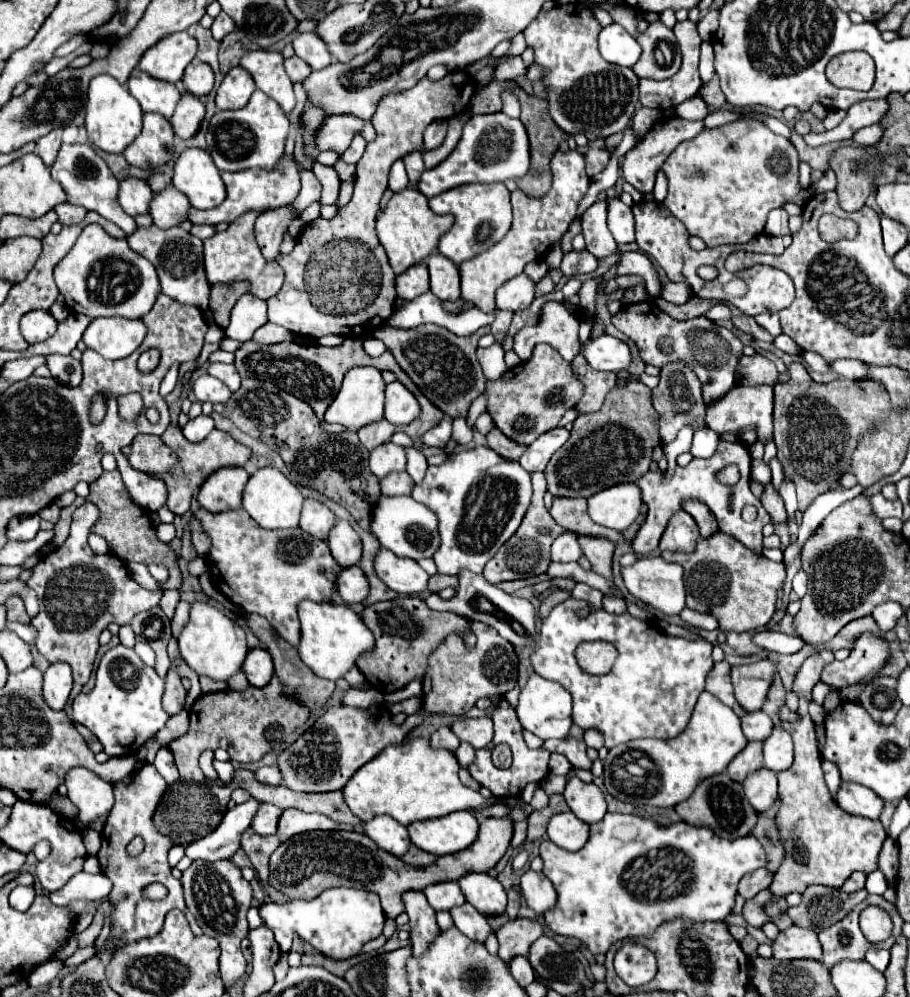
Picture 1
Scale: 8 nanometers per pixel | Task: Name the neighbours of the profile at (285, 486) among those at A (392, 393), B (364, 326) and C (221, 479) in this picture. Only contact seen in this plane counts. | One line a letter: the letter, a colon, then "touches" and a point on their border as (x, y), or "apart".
A: apart
B: apart
C: touches (243, 490)

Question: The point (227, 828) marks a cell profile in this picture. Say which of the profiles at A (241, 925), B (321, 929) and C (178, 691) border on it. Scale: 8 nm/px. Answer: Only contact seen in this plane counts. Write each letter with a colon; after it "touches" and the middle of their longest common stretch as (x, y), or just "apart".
A: touches (211, 861)
B: apart
C: apart

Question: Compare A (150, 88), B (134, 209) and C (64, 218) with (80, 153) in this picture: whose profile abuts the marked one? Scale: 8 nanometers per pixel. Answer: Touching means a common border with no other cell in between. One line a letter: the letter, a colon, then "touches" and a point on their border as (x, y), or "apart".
A: apart
B: touches (119, 204)
C: touches (78, 205)

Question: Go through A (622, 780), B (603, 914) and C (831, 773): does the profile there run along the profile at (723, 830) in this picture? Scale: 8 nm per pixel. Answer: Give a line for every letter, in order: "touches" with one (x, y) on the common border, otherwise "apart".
A: touches (697, 785)
B: touches (713, 832)
C: apart

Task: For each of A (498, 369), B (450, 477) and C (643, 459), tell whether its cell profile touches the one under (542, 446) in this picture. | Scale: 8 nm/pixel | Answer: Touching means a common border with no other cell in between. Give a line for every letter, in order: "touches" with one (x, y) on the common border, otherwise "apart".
A: apart
B: touches (523, 467)
C: touches (557, 449)

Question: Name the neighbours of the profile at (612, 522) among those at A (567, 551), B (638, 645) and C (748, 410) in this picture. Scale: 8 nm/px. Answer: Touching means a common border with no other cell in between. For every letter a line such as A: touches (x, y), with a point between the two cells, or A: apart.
A: apart
B: apart
C: apart

